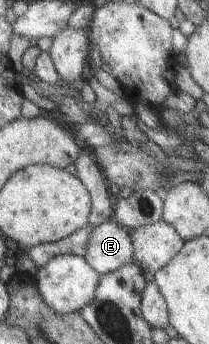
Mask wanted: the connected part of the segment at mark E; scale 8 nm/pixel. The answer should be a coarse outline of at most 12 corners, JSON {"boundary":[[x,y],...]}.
{"boundary":[[109,219],[82,258],[103,275],[133,263],[128,231]]}

